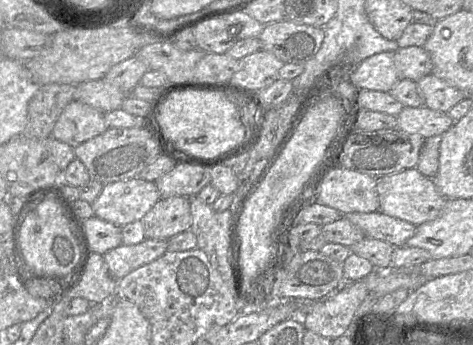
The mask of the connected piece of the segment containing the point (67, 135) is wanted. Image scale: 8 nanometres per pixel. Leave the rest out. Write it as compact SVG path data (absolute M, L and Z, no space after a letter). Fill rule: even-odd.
M73 100L60 114L51 137L75 148L107 129L104 113L85 103Z

